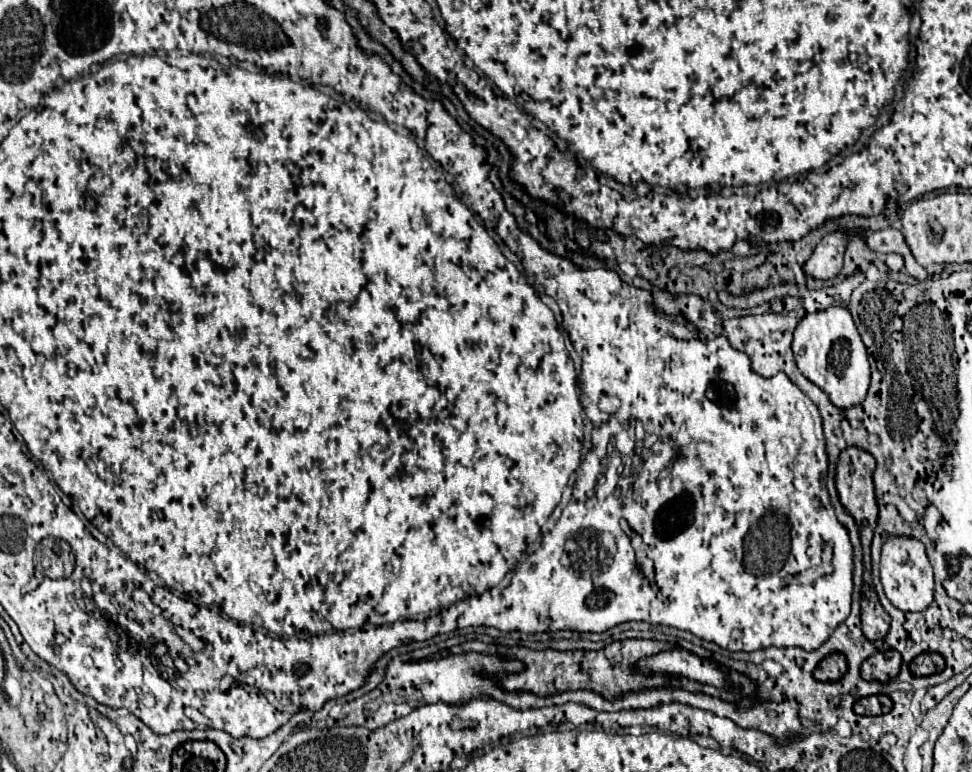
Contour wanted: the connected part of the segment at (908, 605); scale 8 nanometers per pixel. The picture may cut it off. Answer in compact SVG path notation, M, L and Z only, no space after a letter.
M890 536L882 546L880 560L882 588L888 600L904 612L922 612L934 600L934 572L932 564L924 552L924 544L910 536Z

